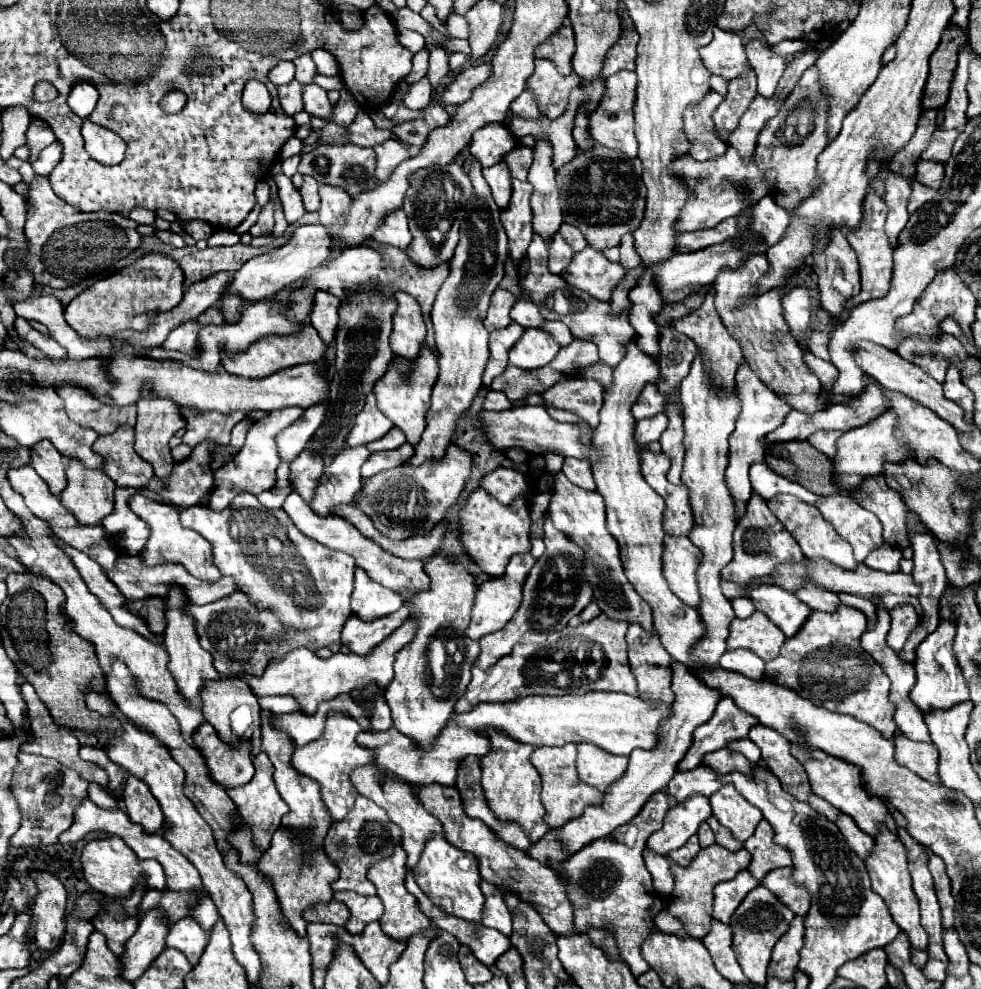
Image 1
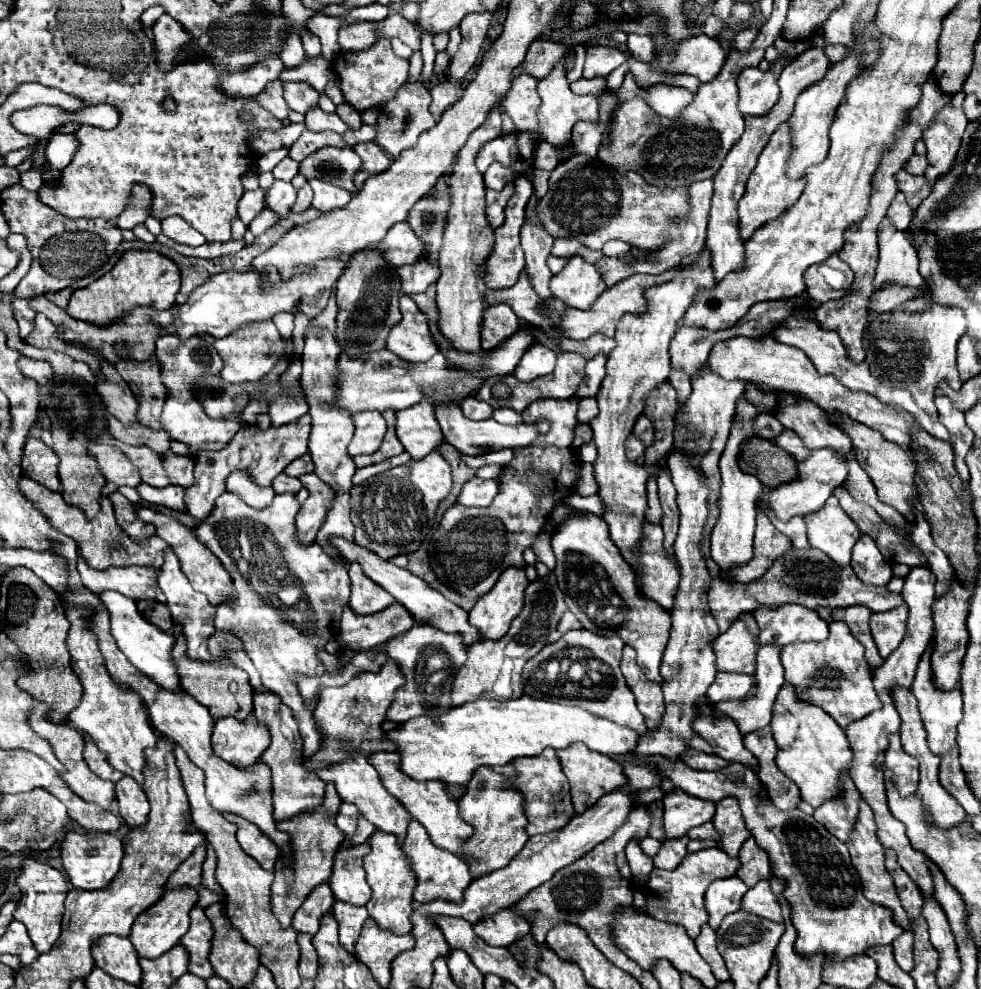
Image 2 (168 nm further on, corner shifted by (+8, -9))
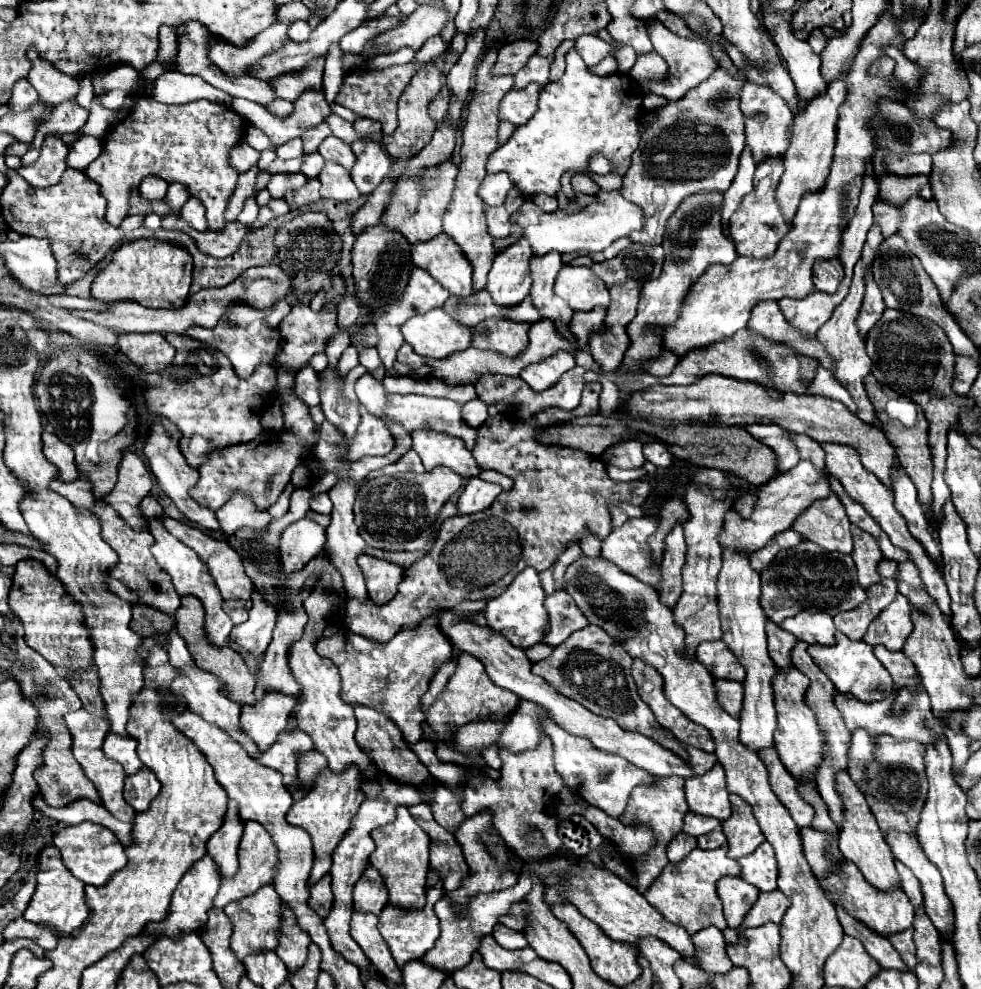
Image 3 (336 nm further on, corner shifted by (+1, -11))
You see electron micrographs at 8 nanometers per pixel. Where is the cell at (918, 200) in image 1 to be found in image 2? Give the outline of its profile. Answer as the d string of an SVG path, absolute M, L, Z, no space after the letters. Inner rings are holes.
M901 192L895 196L893 204L889 206L887 216L893 220L893 224L895 224L899 230L907 230L907 228L909 228L909 222L911 222L911 218L913 218L913 210L907 206L907 200L901 196Z

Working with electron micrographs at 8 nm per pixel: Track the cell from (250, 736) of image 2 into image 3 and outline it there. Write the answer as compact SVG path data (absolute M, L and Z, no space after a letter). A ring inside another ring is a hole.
M260 694L256 704L244 704L240 716L242 730L258 744L260 750L270 748L286 728L298 700L300 694L296 698L288 698L286 694Z

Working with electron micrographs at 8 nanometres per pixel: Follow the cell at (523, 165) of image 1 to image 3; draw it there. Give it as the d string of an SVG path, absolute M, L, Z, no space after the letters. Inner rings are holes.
M504 172L488 174L480 186L480 198L484 198L484 204L488 204L488 206L500 206L500 204L504 204L510 188L512 188L512 182L510 182L508 174L504 174Z

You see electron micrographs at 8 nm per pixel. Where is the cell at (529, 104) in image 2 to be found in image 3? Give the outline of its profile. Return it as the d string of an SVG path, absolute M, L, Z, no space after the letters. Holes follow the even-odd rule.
M528 84L524 90L510 90L500 102L500 120L508 120L516 126L526 124L536 112L538 94L538 84Z

